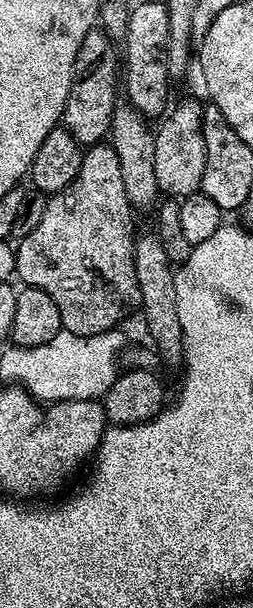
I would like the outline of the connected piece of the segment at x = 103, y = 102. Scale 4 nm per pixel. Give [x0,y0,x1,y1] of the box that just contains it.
[61,29,121,145]

